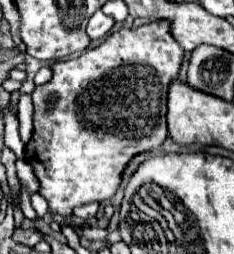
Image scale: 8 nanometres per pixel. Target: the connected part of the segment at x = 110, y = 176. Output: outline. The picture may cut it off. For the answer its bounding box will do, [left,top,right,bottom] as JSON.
[26,21,184,217]

